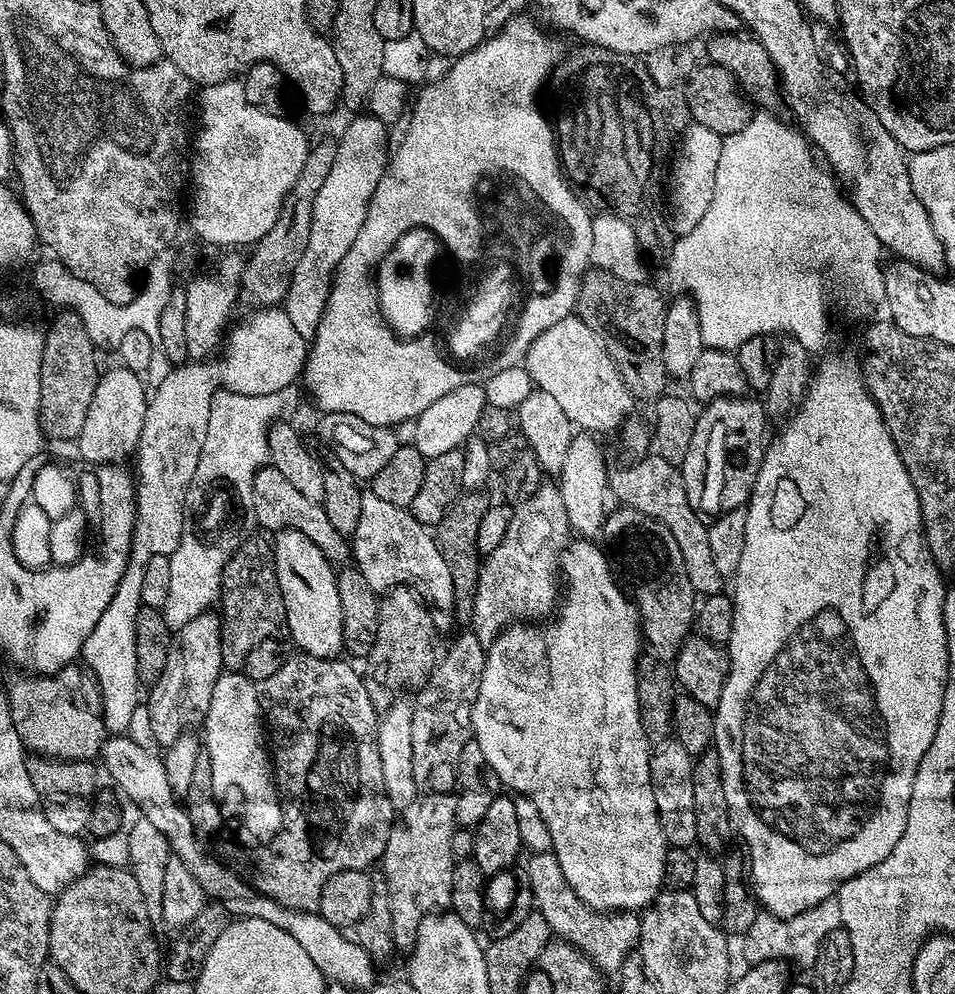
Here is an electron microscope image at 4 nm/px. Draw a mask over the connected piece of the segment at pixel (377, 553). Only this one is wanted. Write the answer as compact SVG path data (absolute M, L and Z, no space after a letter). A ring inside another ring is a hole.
M371 490L365 491L361 495L361 500L362 512L358 514L358 526L350 537L351 563L360 571L362 578L366 578L370 590L374 590L377 594L383 594L389 592L391 588L401 586L409 588L426 606L437 633L444 634L450 631L452 624L457 623L454 582L450 582L450 570L446 567L442 554L438 554L435 535L425 525L417 522L408 508L399 508L393 503L387 503Z

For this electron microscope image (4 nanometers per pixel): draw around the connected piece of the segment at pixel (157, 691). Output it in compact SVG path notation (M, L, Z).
M209 610L201 614L198 618L194 618L194 622L186 622L186 626L175 629L172 645L170 646L170 654L166 654L166 670L162 670L162 678L158 678L158 682L151 685L149 694L146 696L146 704L148 700L148 724L152 727L152 736L160 743L160 746L167 746L185 734L191 733L193 730L199 729L203 725L206 714L210 710L210 698L214 698L214 682L218 682L220 673L225 671L224 663L222 662L222 642L220 641L220 618L215 611Z

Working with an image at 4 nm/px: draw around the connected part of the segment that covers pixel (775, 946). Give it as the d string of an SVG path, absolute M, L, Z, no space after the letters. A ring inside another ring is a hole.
M835 897L824 899L818 906L802 914L781 918L767 910L757 911L753 925L740 938L742 954L749 965L760 964L771 959L789 960L804 970L811 969L818 956L818 946L832 930L842 926L841 904Z

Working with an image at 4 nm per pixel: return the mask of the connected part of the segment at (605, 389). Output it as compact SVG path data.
M567 316L562 322L554 322L550 330L542 330L529 346L522 365L529 372L533 385L552 395L577 429L591 434L612 432L629 419L634 397L624 385L603 338L590 330L579 316Z

